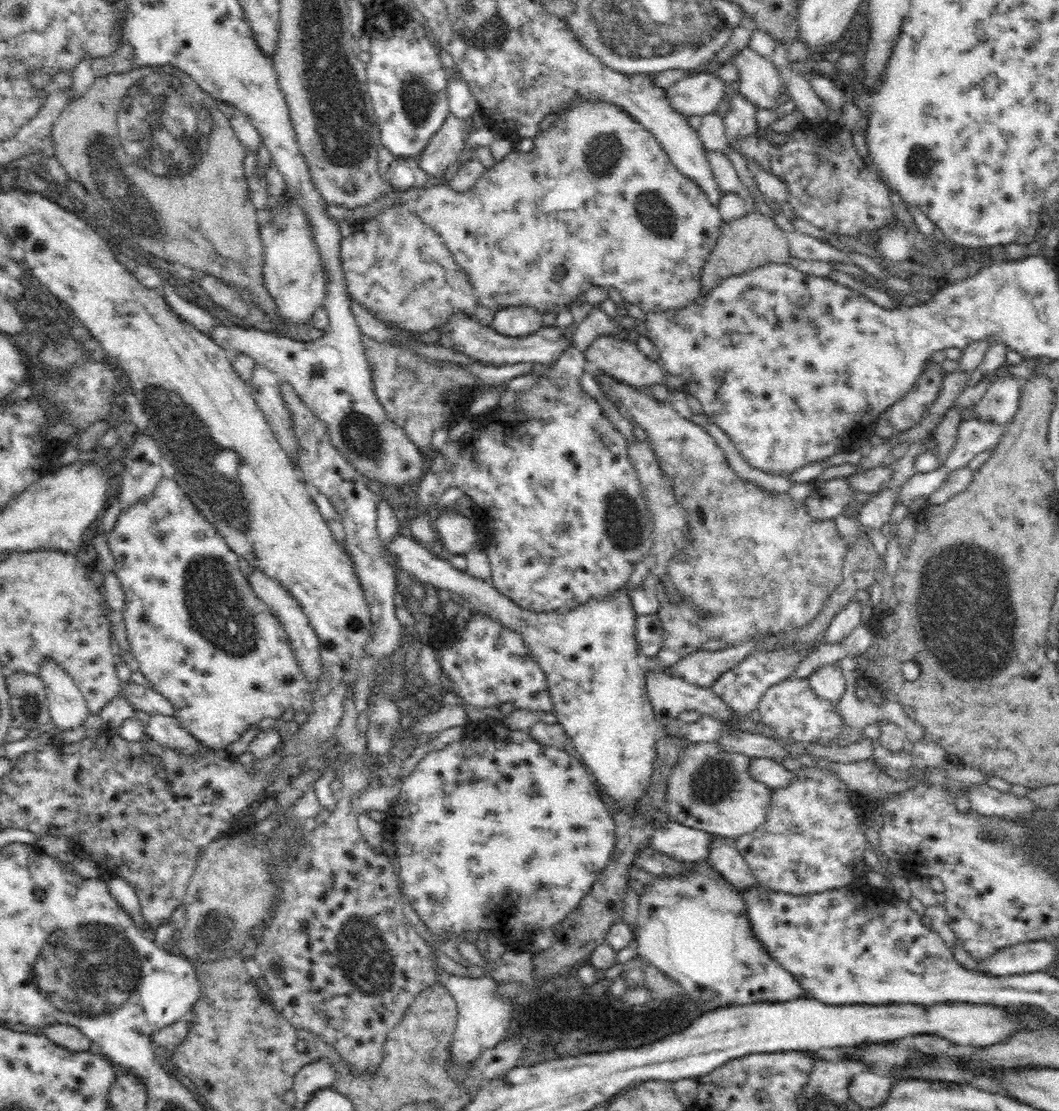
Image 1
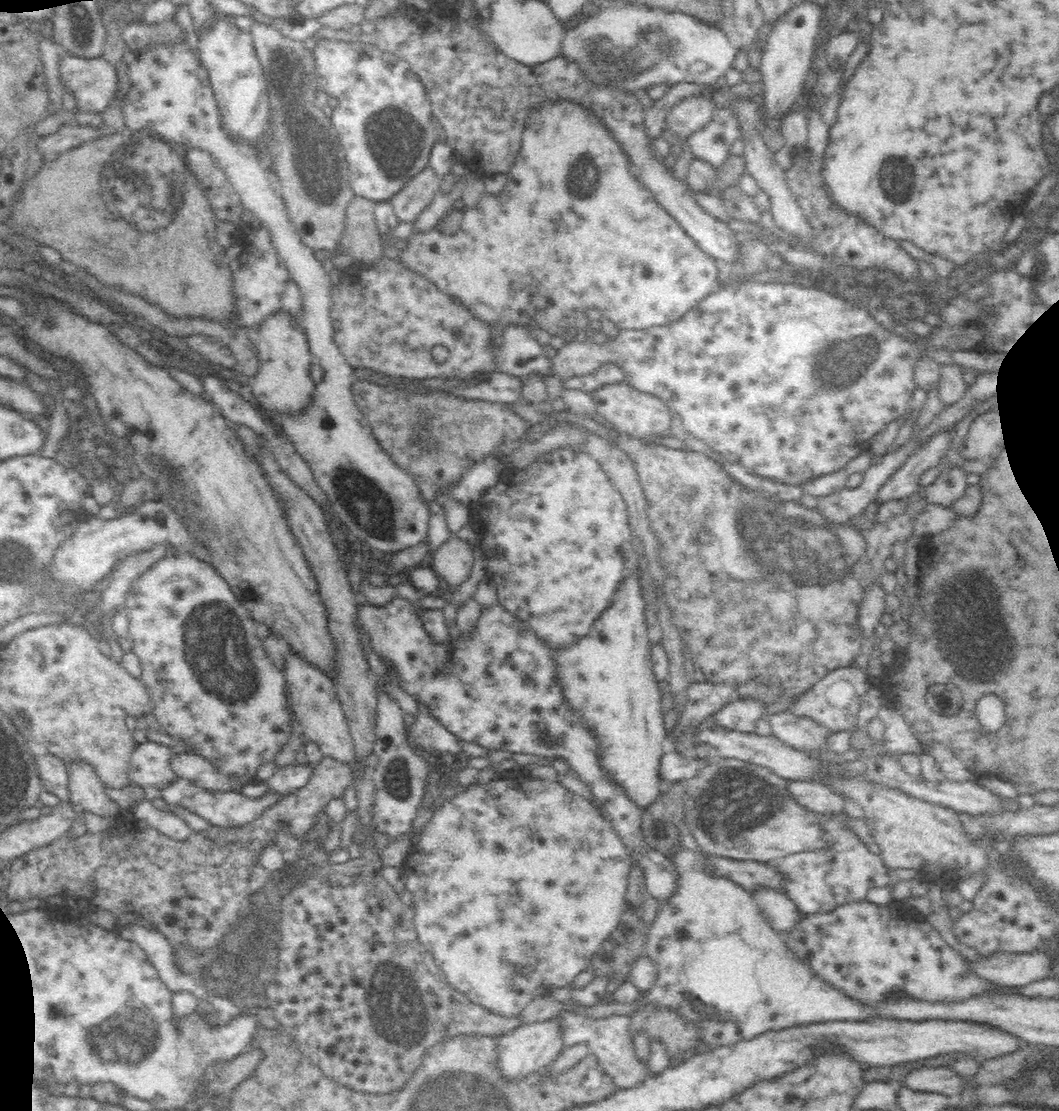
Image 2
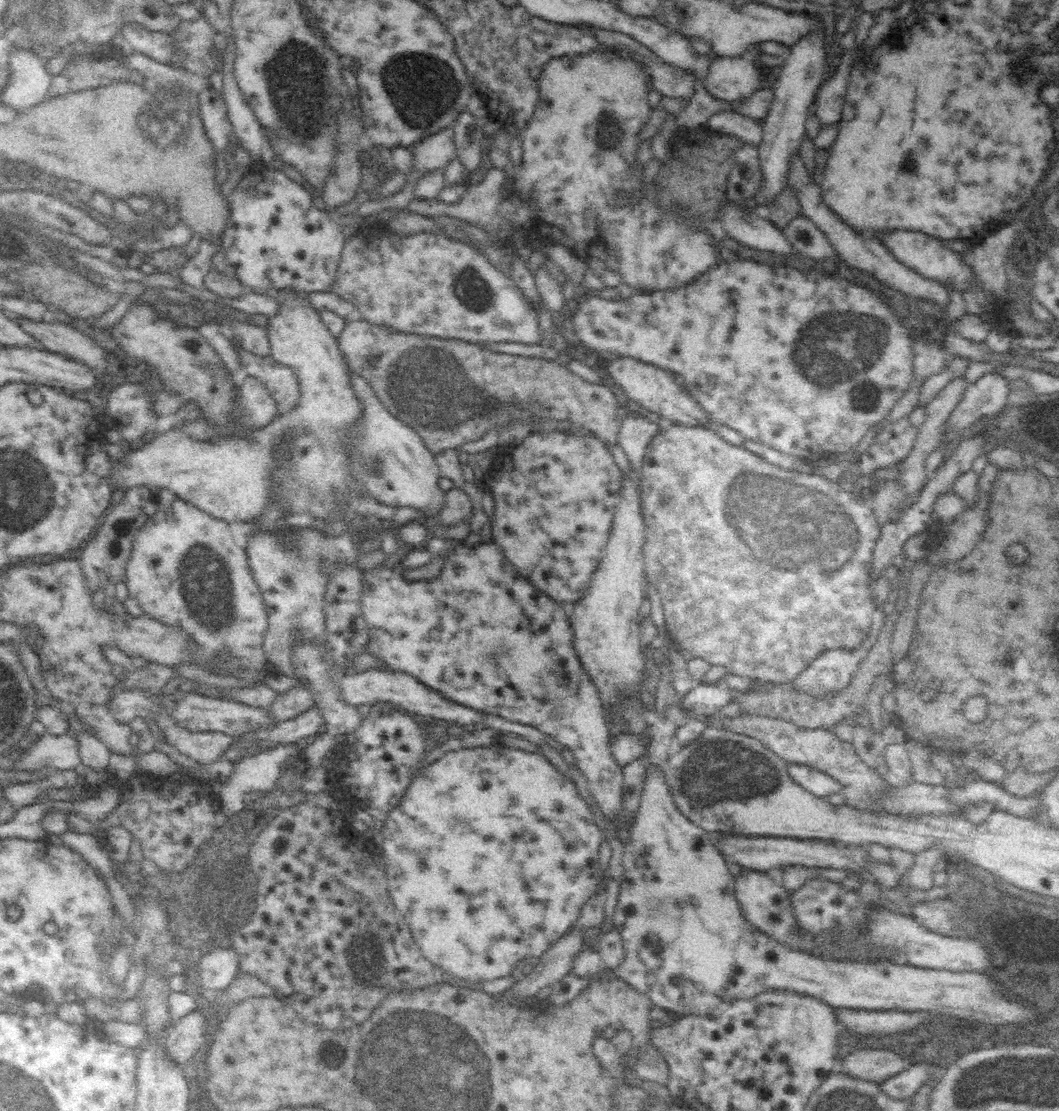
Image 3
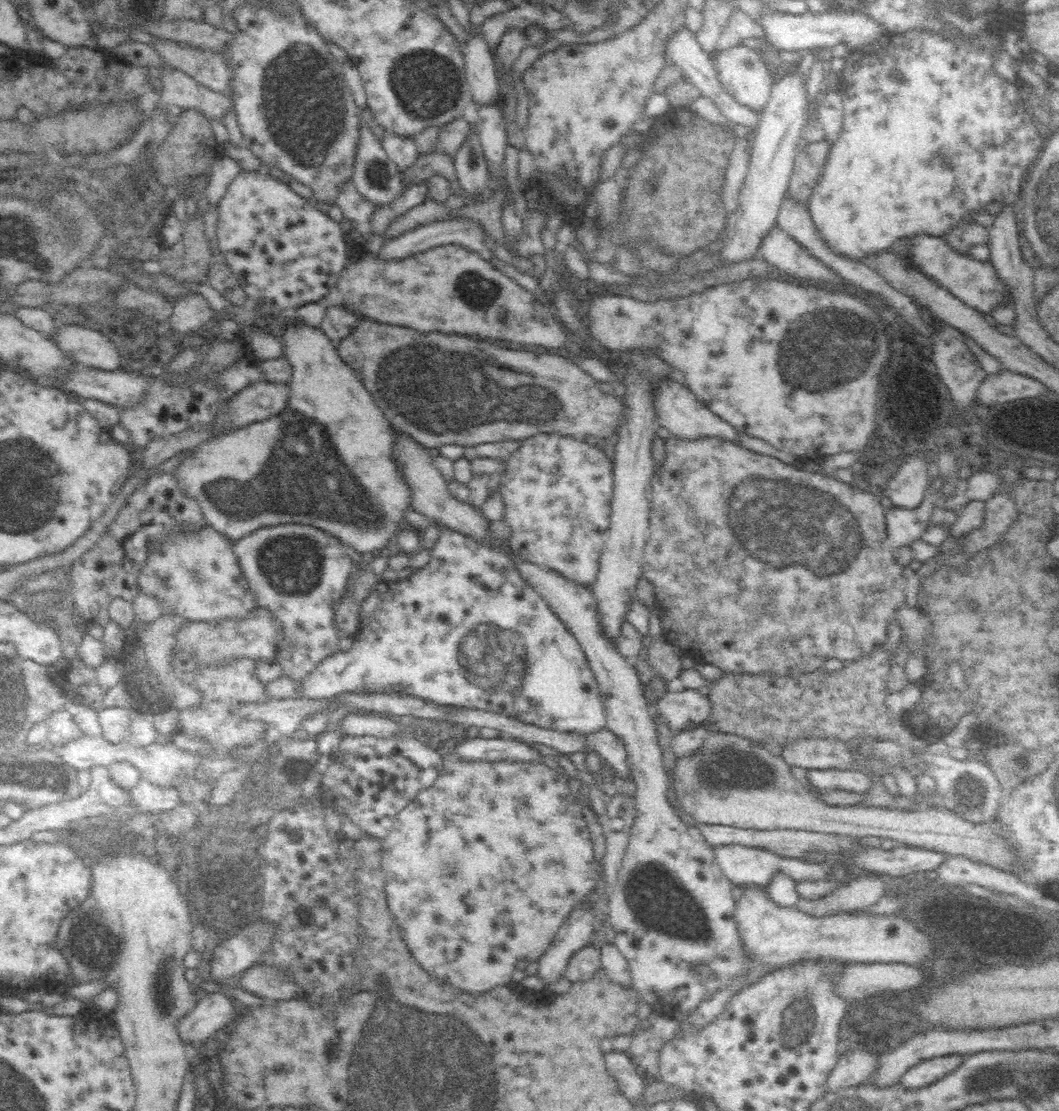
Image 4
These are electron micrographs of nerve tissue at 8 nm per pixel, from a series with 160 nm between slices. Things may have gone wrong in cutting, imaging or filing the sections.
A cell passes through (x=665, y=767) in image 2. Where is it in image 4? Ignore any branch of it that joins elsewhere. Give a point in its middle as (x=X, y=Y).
(x=609, y=745)

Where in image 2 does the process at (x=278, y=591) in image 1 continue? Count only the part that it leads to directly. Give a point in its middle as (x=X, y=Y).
(x=322, y=715)

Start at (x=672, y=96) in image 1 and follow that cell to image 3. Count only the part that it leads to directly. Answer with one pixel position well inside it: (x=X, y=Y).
(x=728, y=79)

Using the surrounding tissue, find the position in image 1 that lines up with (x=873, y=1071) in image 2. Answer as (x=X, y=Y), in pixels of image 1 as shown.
(x=838, y=1052)

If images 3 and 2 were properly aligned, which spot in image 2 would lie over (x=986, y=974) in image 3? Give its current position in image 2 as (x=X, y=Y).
(x=1016, y=984)

